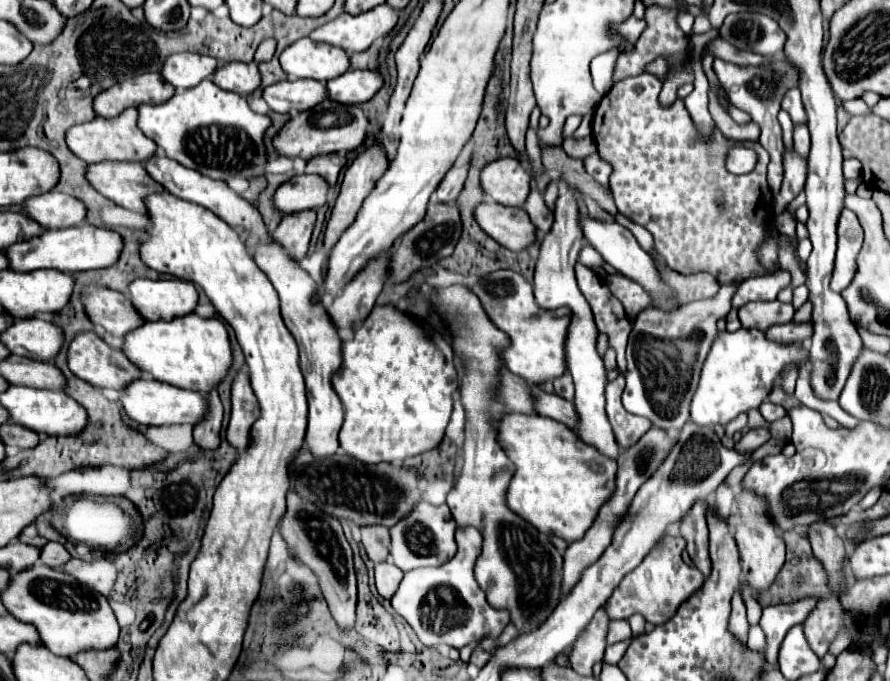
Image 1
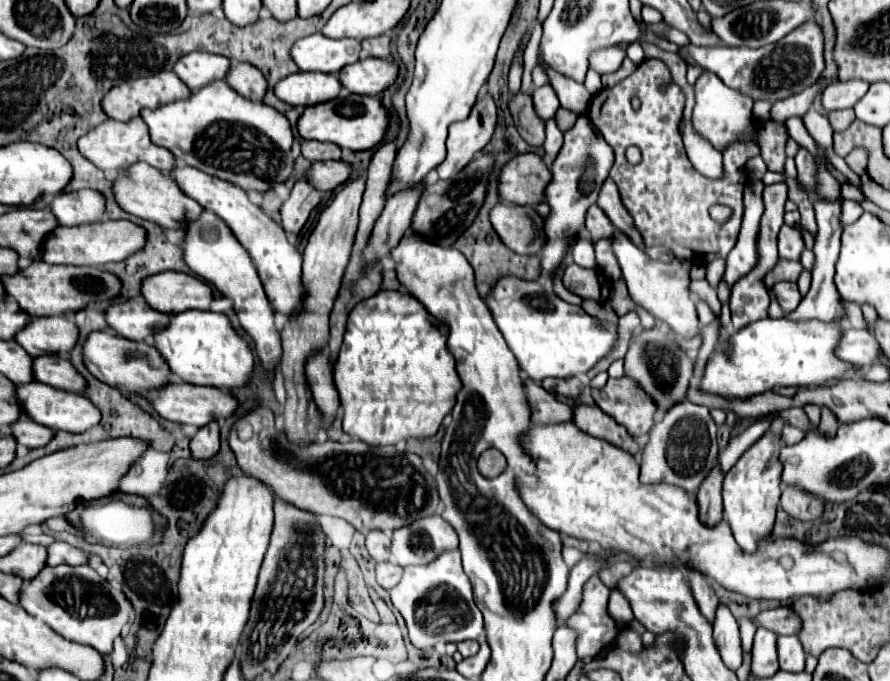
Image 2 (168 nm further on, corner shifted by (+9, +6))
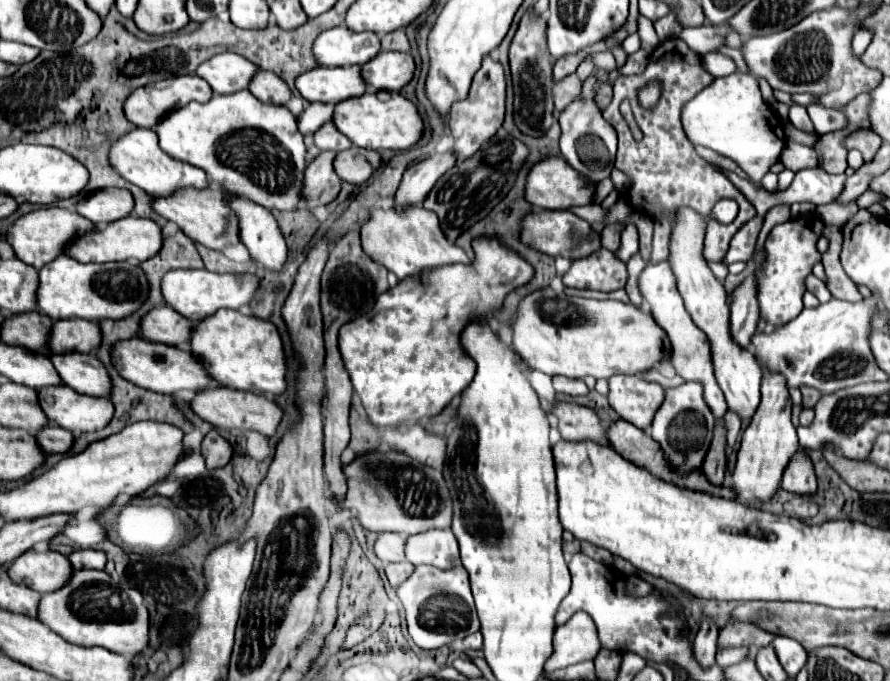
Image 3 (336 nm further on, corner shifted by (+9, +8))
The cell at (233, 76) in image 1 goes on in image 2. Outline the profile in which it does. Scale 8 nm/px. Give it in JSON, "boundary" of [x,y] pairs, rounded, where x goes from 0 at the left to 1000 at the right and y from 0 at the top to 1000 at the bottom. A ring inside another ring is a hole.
{"boundary":[[[263,91],[254,112],[254,120],[279,147],[297,147],[301,129],[297,109],[276,91]]]}

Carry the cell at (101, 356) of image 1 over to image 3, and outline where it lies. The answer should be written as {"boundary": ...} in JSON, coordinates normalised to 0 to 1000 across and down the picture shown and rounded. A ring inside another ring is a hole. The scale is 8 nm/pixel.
{"boundary":[[[146,496],[146,499],[133,499],[126,508],[126,529],[135,526],[135,552],[139,558],[146,558],[155,570],[180,576],[180,579],[196,579],[200,573],[216,573],[222,576],[222,570],[231,570],[238,564],[238,558],[231,558],[231,546],[213,529],[213,517],[189,508],[189,505],[175,505],[160,496]]]}

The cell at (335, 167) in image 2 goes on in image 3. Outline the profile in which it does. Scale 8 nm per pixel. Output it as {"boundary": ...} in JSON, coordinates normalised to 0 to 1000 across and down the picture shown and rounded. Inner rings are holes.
{"boundary":[[[396,214],[380,223],[373,244],[382,264],[393,270],[409,270],[418,258],[418,253],[427,247],[427,229],[420,220],[407,220],[402,214]]]}

